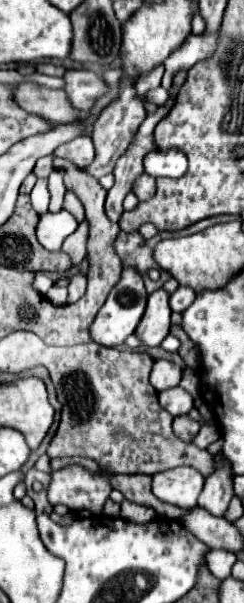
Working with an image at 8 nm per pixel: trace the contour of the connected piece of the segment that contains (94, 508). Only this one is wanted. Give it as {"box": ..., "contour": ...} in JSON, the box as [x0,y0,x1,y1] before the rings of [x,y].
{"box":[48,467,112,515],"contour":[[[68,467],[62,471],[54,471],[48,487],[48,499],[52,505],[56,503],[68,505],[70,511],[86,509],[92,515],[100,515],[112,491],[106,475],[108,473],[92,477],[82,467]]]}

